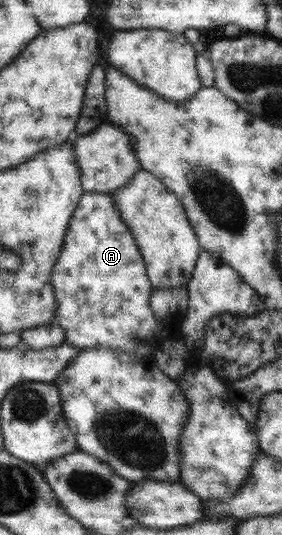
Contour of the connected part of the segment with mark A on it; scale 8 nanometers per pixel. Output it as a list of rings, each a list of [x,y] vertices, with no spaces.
[[[83,192],[71,216],[62,250],[52,269],[56,310],[54,322],[65,332],[66,341],[77,349],[109,347],[152,358],[161,344],[158,321],[149,300],[154,287],[149,281],[141,253],[135,245],[130,229],[121,219],[111,195]]]

